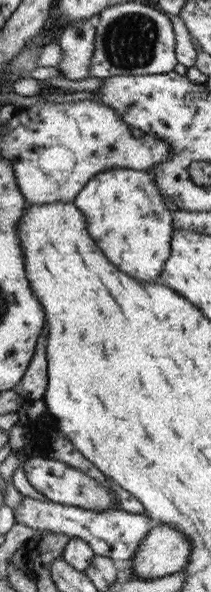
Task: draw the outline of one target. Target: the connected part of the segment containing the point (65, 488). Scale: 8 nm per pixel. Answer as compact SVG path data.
M33 456L24 461L22 469L27 481L30 483L30 488L38 491L53 503L88 509L95 513L98 511L107 511L114 505L114 499L108 489L103 488L99 482L92 480L91 477L86 476L82 471L62 461Z

